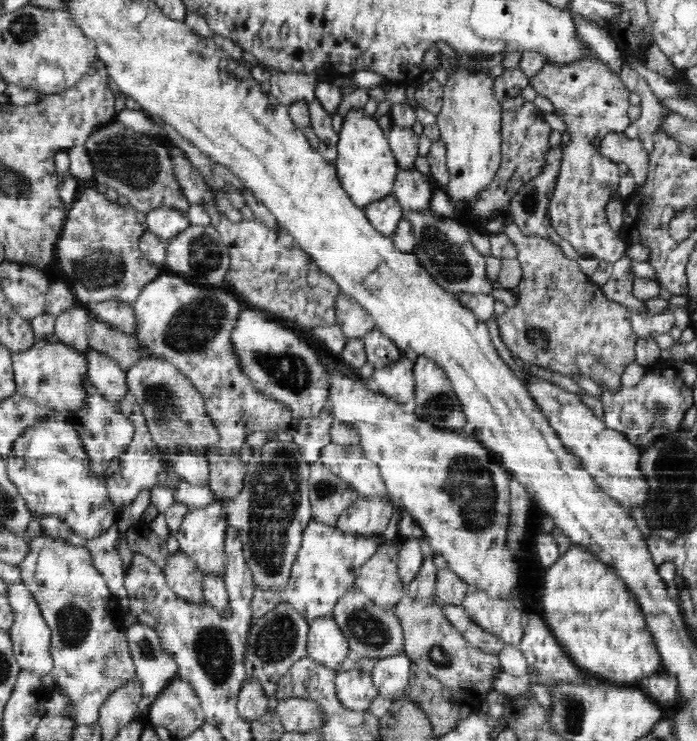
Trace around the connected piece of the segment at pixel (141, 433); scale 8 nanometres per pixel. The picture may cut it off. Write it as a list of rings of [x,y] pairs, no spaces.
[[[128,398],[127,401],[121,404],[119,410],[132,421],[134,434],[127,451],[115,465],[118,466],[118,472],[111,471],[105,475],[110,495],[117,506],[126,507],[137,497],[141,490],[151,489],[158,483],[165,483],[169,488],[174,489],[176,502],[182,502],[182,504],[187,506],[206,506],[208,502],[214,500],[209,488],[199,488],[199,486],[188,484],[183,480],[183,476],[179,476],[177,470],[173,468],[171,459],[162,456],[158,452],[156,445],[150,438],[151,434],[149,433],[144,415],[142,415],[141,406],[136,401]]]

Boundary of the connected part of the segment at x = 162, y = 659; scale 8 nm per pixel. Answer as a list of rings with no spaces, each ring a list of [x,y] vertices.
[[[138,623],[134,625],[126,634],[128,655],[132,659],[135,668],[135,676],[142,686],[142,702],[138,703],[138,718],[146,724],[152,702],[164,691],[170,683],[179,676],[179,668],[176,659],[166,652],[158,633],[148,627]]]

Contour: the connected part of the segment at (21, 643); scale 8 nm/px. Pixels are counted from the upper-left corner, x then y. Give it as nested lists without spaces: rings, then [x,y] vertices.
[[[22,582],[10,585],[7,591],[10,608],[14,617],[10,635],[13,640],[13,651],[16,660],[21,670],[30,671],[39,676],[45,675],[52,668],[50,627],[46,624],[38,603]]]

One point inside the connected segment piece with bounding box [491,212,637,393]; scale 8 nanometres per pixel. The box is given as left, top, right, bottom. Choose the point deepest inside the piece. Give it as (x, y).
(562, 321)

